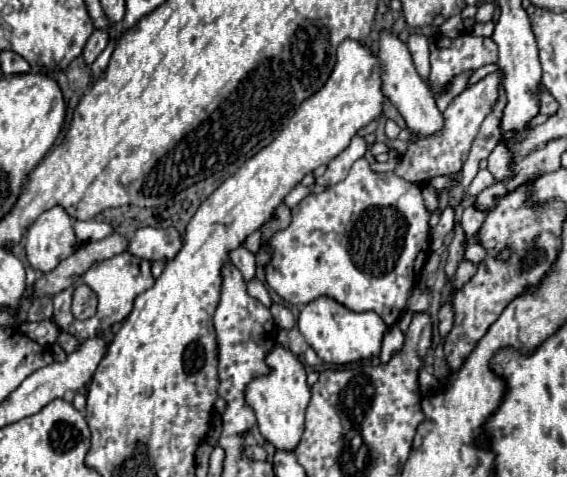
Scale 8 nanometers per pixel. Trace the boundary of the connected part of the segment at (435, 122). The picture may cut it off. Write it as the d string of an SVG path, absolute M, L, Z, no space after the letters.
M381 29L379 31L379 53L377 53L377 57L381 63L383 93L397 107L397 111L403 115L403 119L407 121L407 127L415 135L433 135L435 131L439 131L443 127L443 115L437 109L435 99L433 99L425 79L417 73L407 45L389 29Z

